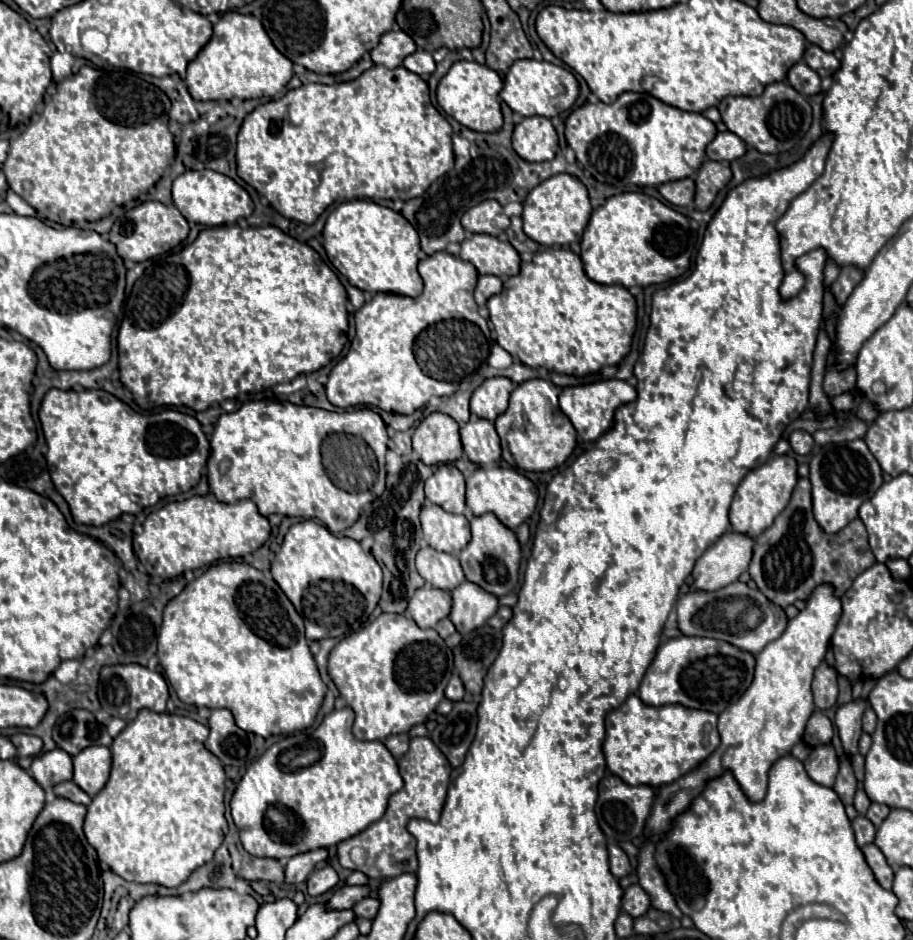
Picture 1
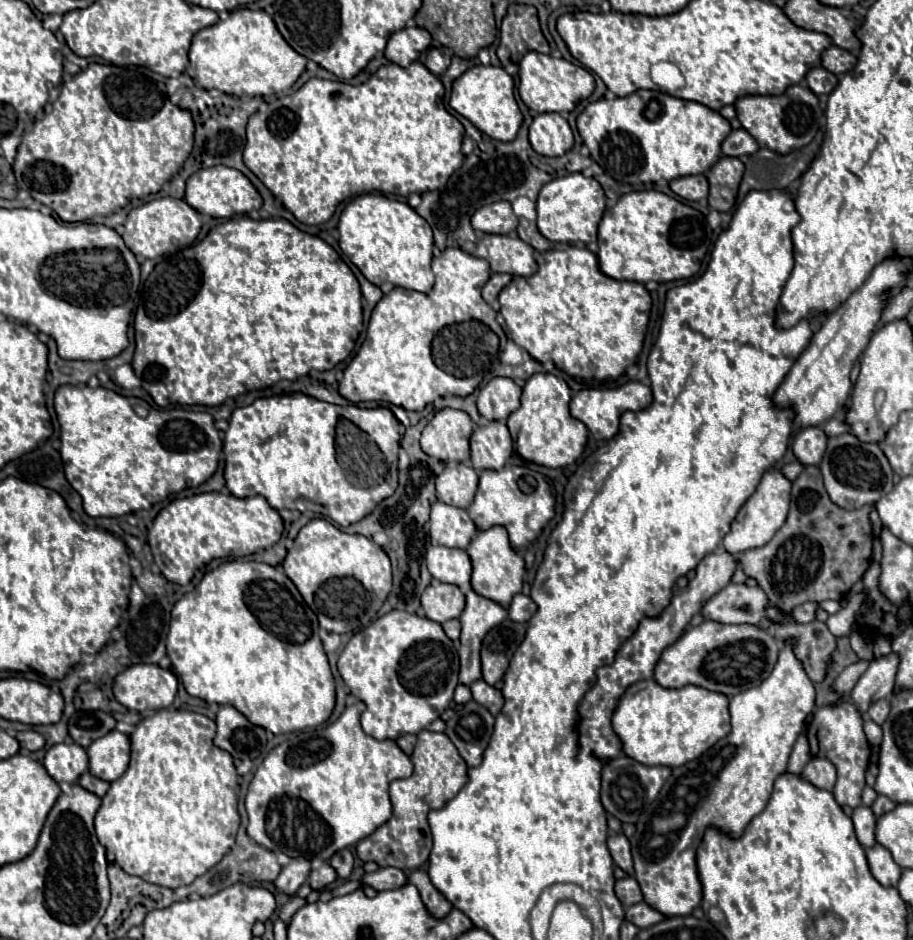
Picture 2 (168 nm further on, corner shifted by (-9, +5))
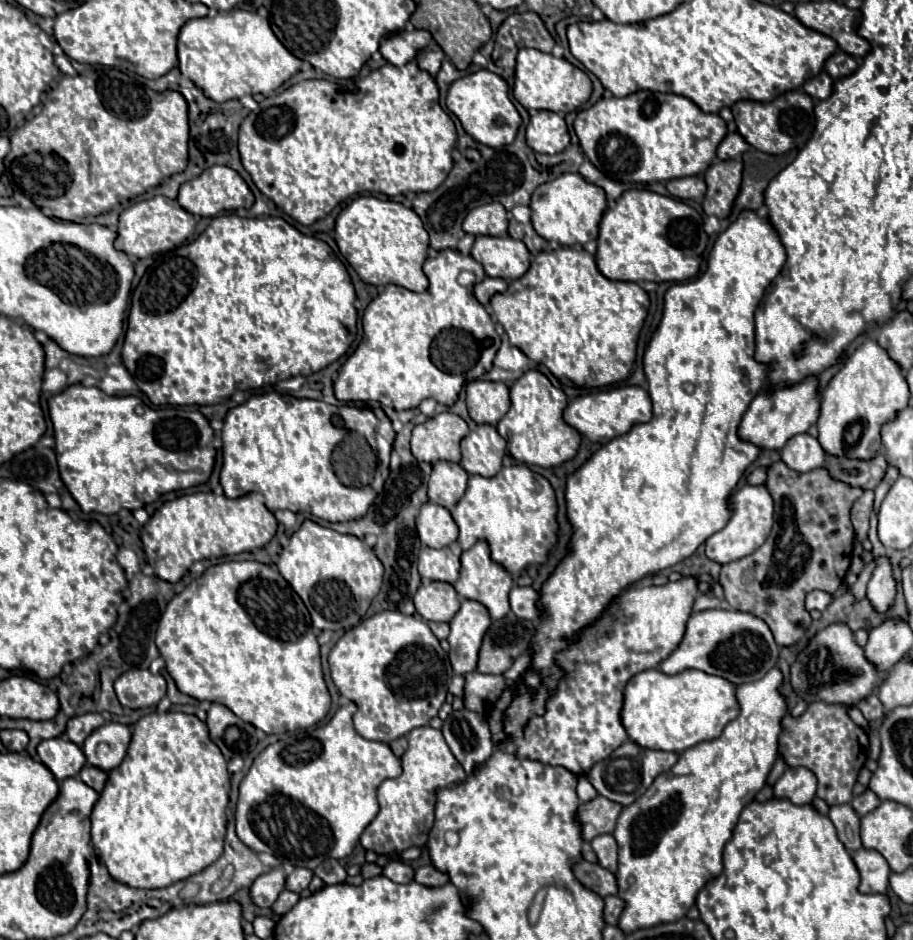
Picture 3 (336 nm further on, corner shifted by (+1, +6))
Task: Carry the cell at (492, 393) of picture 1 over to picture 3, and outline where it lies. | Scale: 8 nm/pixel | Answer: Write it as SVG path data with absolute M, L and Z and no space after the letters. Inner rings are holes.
M473 380L467 384L467 408L469 416L477 424L491 424L497 422L507 414L509 402L509 388L503 382L487 382L487 380Z

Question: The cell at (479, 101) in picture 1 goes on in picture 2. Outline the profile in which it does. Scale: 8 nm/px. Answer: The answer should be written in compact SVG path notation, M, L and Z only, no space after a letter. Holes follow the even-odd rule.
M475 65L467 69L459 79L455 79L449 105L459 115L469 119L479 131L499 141L513 141L523 121L523 115L515 103L511 75L493 65Z

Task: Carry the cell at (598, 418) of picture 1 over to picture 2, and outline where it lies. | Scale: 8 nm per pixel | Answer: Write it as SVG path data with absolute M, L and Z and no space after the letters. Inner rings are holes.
M629 381L615 389L581 389L569 403L571 415L579 421L583 421L589 429L589 433L599 435L601 439L611 439L619 431L619 417L623 411L639 411L645 409L651 403L653 395L651 389L639 381Z

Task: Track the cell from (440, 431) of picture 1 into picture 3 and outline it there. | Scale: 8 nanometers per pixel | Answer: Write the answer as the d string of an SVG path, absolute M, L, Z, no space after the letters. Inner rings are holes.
M443 412L417 424L411 438L411 452L423 462L459 462L461 450L459 442L467 436L469 426L465 420L453 412Z

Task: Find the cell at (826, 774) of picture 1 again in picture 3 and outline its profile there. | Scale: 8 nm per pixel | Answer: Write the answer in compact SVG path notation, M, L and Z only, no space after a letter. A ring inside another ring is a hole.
M787 768L773 786L773 798L785 798L793 804L809 804L815 798L817 778L805 768Z

